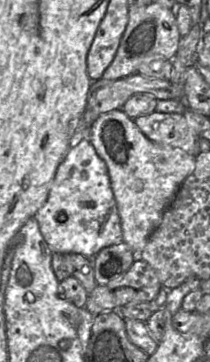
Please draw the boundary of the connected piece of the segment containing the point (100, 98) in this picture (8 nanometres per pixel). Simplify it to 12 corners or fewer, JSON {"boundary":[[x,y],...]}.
{"boundary":[[139,73],[92,81],[82,121],[122,109],[135,94],[174,99],[171,81]]}

